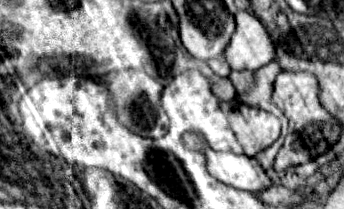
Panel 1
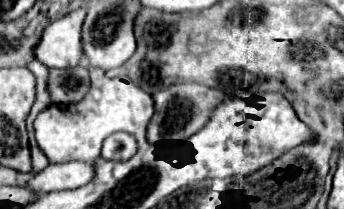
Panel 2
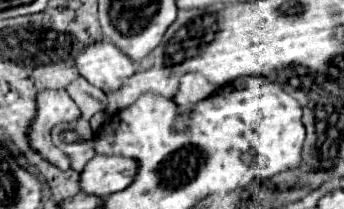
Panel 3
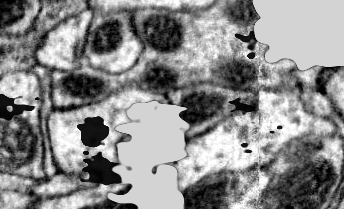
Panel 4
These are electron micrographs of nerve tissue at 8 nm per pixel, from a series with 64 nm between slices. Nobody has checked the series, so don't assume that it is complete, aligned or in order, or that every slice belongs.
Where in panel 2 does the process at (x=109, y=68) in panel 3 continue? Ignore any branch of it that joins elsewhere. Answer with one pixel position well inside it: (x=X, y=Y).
(x=61, y=48)

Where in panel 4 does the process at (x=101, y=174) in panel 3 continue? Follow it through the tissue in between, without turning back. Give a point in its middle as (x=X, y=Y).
(x=63, y=184)

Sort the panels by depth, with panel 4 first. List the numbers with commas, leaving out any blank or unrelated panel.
4, 2, 1, 3

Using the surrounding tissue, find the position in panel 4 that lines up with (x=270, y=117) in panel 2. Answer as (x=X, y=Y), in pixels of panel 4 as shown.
(x=285, y=110)

